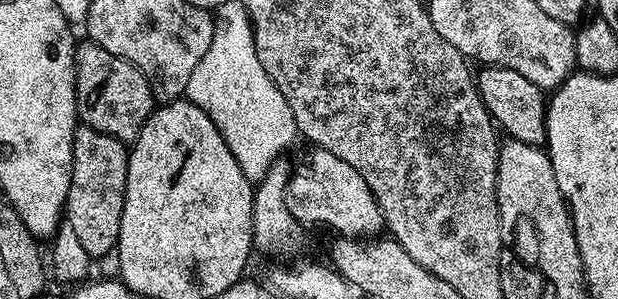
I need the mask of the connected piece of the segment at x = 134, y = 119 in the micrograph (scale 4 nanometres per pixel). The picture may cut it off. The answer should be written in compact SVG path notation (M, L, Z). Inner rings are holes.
M85 40L77 47L77 117L84 125L95 128L107 136L115 136L120 142L136 142L143 124L155 109L153 88L149 80L139 69L127 60L107 52L99 44Z

